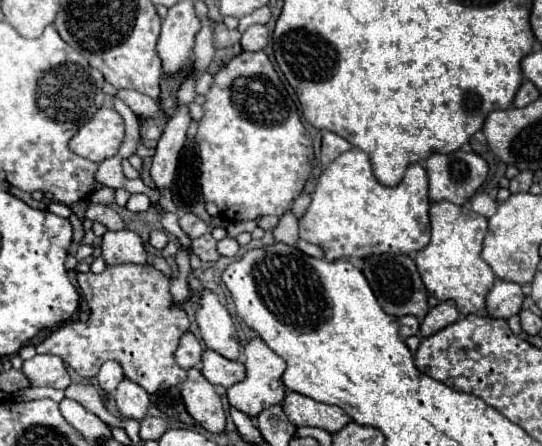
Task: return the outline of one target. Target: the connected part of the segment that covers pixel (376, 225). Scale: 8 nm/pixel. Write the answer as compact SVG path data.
M353 150L335 158L321 174L311 204L299 218L299 238L325 250L325 258L335 262L331 244L341 244L341 258L369 258L371 254L413 254L429 244L429 180L421 164L411 164L399 186L381 186L371 170L369 156Z

